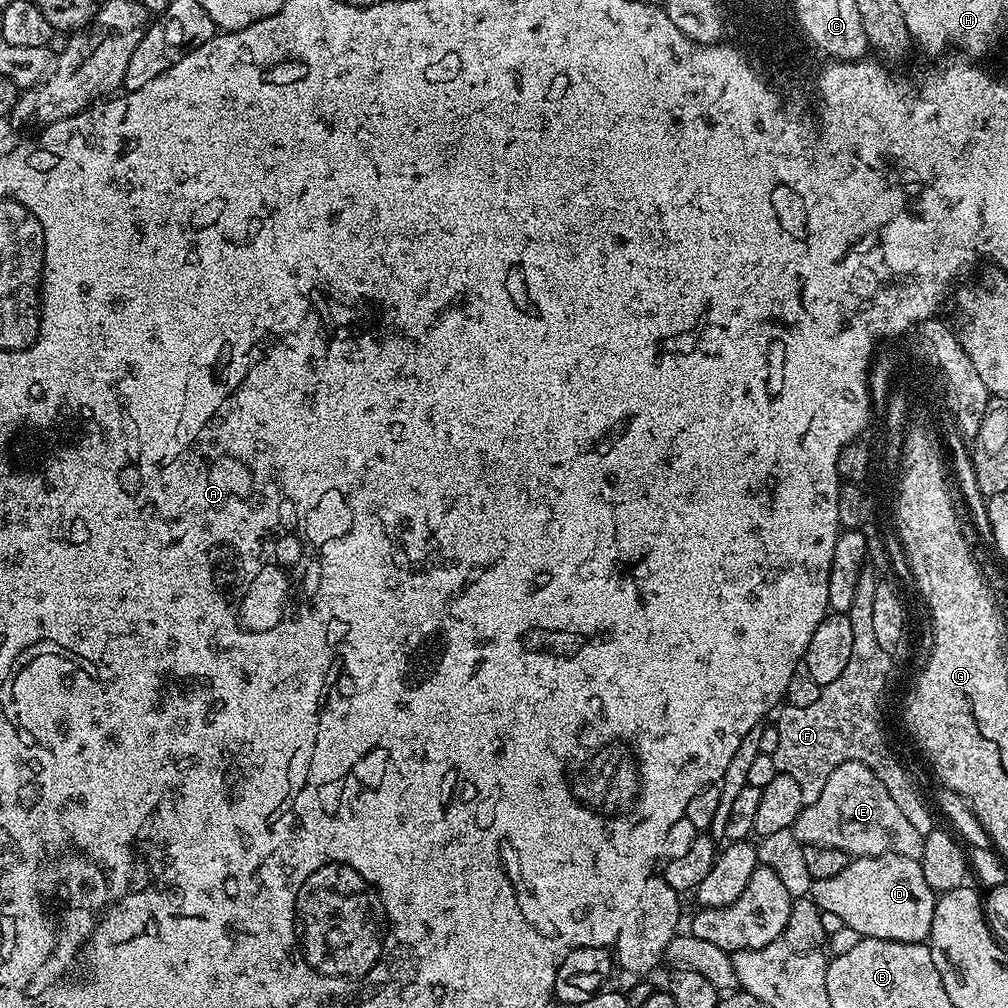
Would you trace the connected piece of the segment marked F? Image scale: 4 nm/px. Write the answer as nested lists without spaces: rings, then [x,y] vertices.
[[[870,568],[860,572],[851,610],[847,613],[850,624],[855,626],[856,634],[854,650],[850,650],[850,662],[846,662],[846,670],[842,670],[840,677],[821,687],[818,702],[801,708],[785,707],[780,721],[775,721],[774,724],[778,730],[778,750],[770,760],[771,763],[776,763],[776,772],[790,774],[790,778],[802,786],[805,804],[818,802],[818,794],[822,794],[826,778],[832,776],[832,771],[838,765],[851,760],[862,763],[886,786],[890,798],[909,819],[910,826],[926,837],[936,827],[936,821],[924,802],[925,797],[909,787],[908,780],[905,780],[900,768],[893,763],[892,756],[888,756],[876,722],[876,696],[881,685],[890,681],[894,666],[894,660],[878,646],[877,635],[873,634],[874,598],[878,583],[878,576]]]

